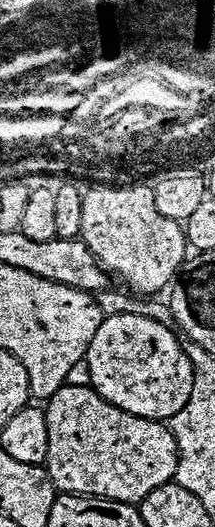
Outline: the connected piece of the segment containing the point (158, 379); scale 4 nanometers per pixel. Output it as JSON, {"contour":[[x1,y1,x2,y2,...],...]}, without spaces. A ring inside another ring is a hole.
{"contour":[[107,315,86,350,90,386,112,405,136,417,169,421,184,408,192,393,193,367,178,344,178,336,148,317]]}

